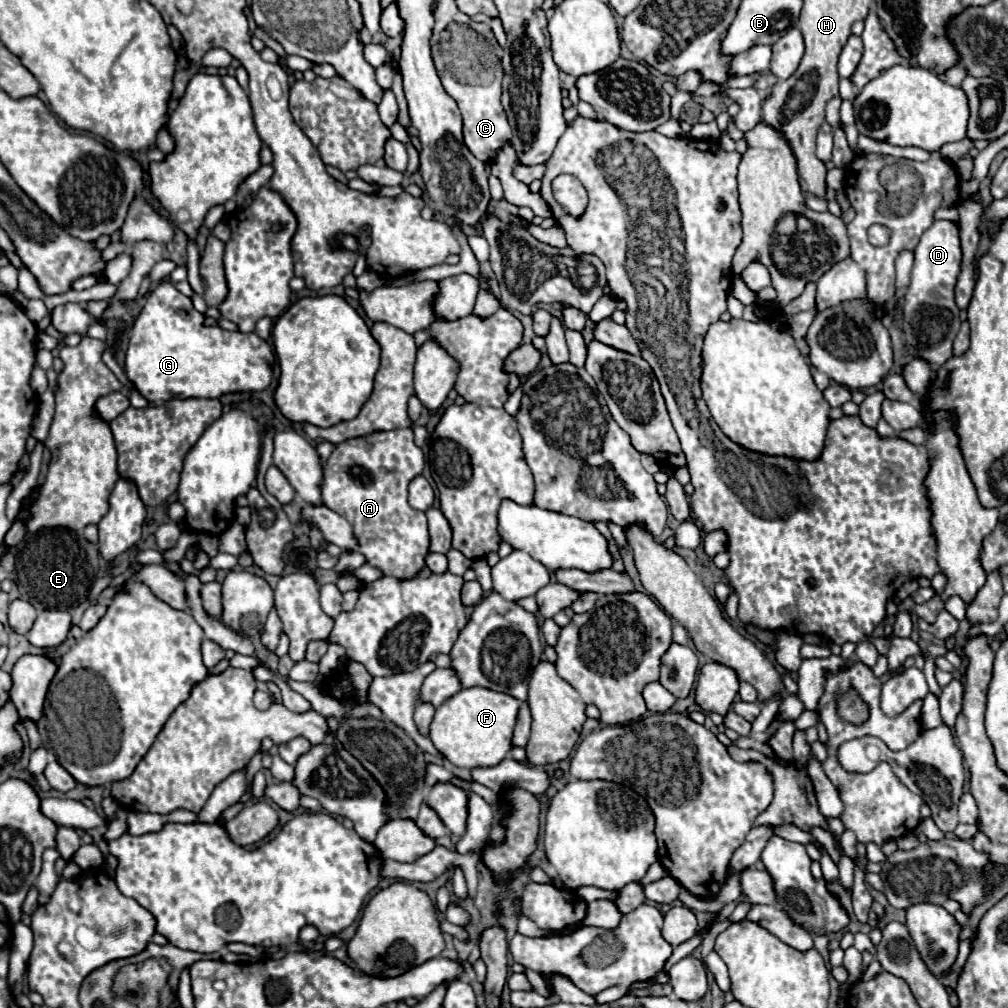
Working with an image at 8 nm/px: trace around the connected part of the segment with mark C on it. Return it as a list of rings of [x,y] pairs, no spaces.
[[[501,70],[495,74],[495,80],[487,86],[471,86],[471,84],[459,84],[451,72],[439,72],[439,78],[445,86],[445,90],[457,100],[459,110],[463,114],[463,138],[467,148],[473,152],[475,158],[483,162],[491,162],[497,154],[497,150],[503,148],[503,144],[511,138],[511,126],[507,122],[507,116],[501,106]]]

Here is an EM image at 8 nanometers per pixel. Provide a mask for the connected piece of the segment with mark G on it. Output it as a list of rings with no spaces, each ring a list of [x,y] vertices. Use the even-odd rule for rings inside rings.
[[[165,280],[145,300],[137,316],[125,372],[137,390],[153,404],[173,398],[221,398],[233,392],[261,392],[271,384],[275,354],[257,334],[229,332],[219,326],[205,326],[205,316],[193,308],[173,282]]]

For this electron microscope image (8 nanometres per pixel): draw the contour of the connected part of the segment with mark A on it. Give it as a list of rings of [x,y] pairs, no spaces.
[[[389,430],[389,432],[373,432],[369,436],[351,438],[337,444],[323,468],[323,484],[321,484],[321,500],[327,508],[341,514],[351,526],[353,536],[357,540],[357,552],[361,552],[369,566],[379,568],[385,576],[395,576],[397,580],[413,580],[423,568],[425,558],[429,554],[431,540],[427,536],[427,516],[409,506],[407,486],[409,482],[423,472],[425,458],[421,448],[413,442],[413,430]]]

